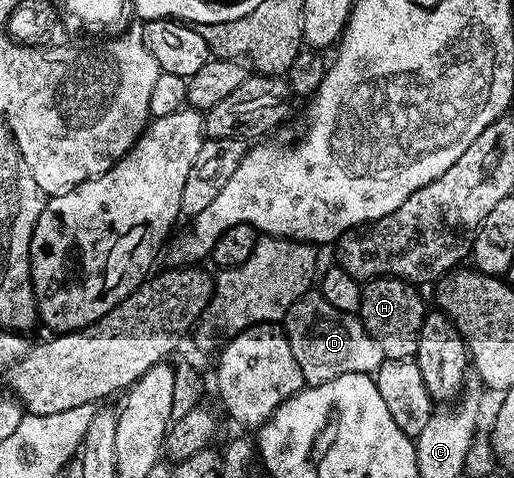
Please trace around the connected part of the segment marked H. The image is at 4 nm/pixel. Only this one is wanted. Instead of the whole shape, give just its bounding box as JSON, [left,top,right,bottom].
[358,278,426,358]

